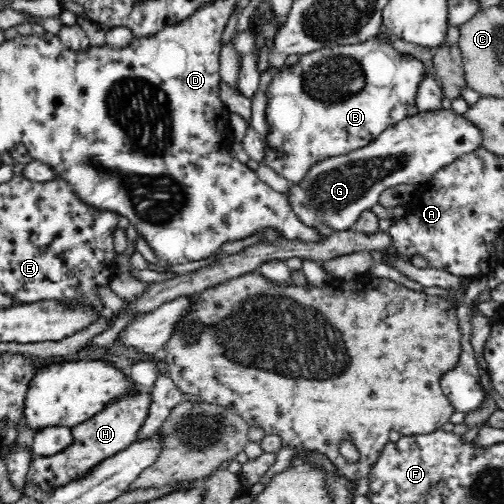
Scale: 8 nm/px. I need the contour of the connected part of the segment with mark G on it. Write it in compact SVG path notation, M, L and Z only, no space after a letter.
M452 109L420 112L384 130L362 149L314 164L305 180L298 185L292 182L286 197L296 217L307 226L314 228L322 220L335 231L348 230L363 211L378 204L386 188L397 184L421 186L444 166L480 148L484 148L484 129L470 117L455 114Z

